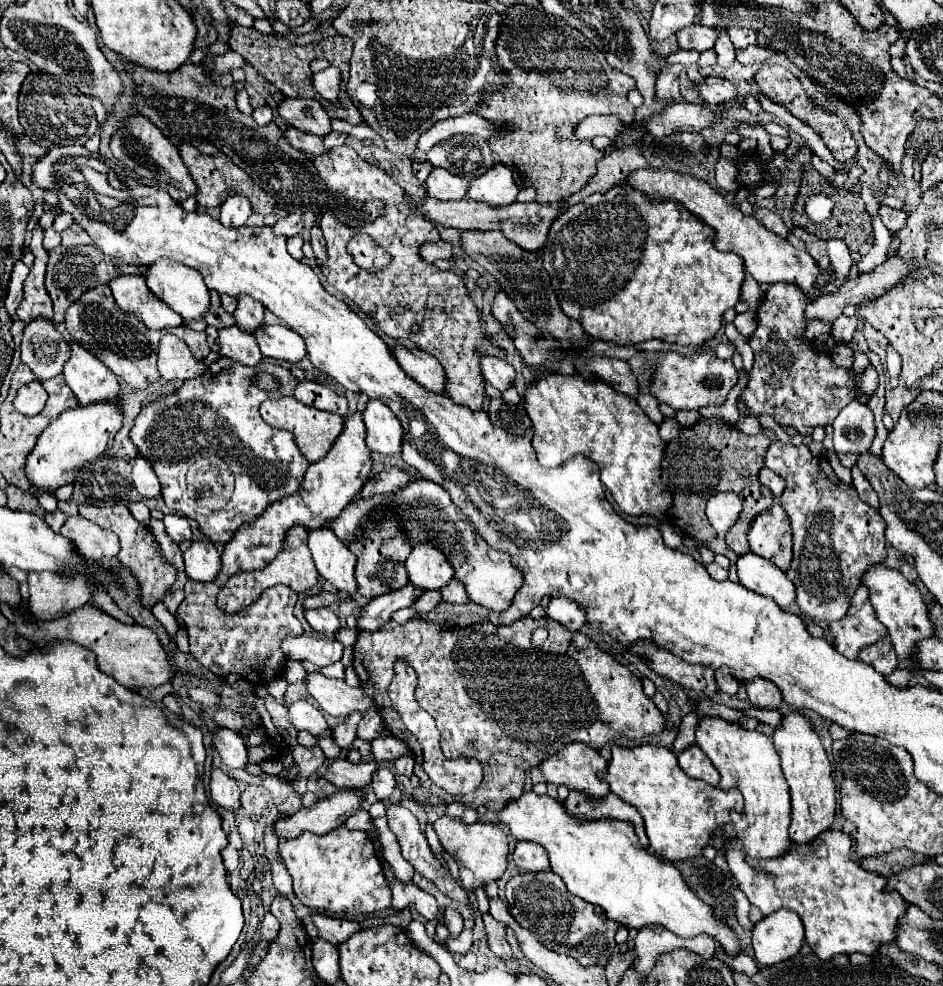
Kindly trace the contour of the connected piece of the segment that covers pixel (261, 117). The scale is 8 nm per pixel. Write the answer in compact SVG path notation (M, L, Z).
M262 106L262 108L256 108L256 110L254 110L252 118L254 118L254 122L256 122L256 124L266 126L266 124L270 124L270 122L272 122L274 114L272 114L272 108L270 108L270 106Z

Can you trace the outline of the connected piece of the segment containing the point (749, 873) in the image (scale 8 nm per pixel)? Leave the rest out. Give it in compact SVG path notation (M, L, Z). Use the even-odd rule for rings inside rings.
M826 830L826 832L822 832L822 836L816 836L808 844L808 848L790 842L790 850L786 850L782 856L760 860L760 858L746 856L738 838L728 838L726 862L738 882L738 888L746 894L746 898L750 900L752 906L760 908L760 912L764 916L768 916L780 908L788 908L788 910L796 912L804 922L806 942L812 946L814 954L822 960L830 960L836 954L848 954L848 956L854 952L874 954L880 944L892 942L896 938L894 936L896 924L898 924L900 916L904 916L904 912L906 912L906 904L904 904L902 896L898 896L898 892L894 892L894 890L886 890L884 876L880 876L878 872L864 870L858 862L854 862L850 856L850 848L852 848L852 840L846 832Z

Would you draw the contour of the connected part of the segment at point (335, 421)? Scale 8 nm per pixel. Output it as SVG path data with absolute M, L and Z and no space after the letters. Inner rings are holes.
M282 396L282 398L268 398L262 406L260 406L260 414L262 418L274 426L274 428L282 428L294 434L294 438L300 444L300 452L306 456L306 460L316 462L320 458L324 458L328 454L328 450L332 448L334 440L338 438L338 434L342 432L342 416L334 416L330 412L322 412L318 408L310 408L302 402L298 402L294 396Z

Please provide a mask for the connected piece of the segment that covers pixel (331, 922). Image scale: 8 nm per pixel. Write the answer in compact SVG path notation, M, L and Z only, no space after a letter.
M320 912L312 914L312 922L318 928L318 934L322 938L326 938L328 942L332 942L334 946L342 944L344 940L348 940L354 932L360 930L360 924L354 920L342 920L342 918L332 918L332 916L324 916Z

